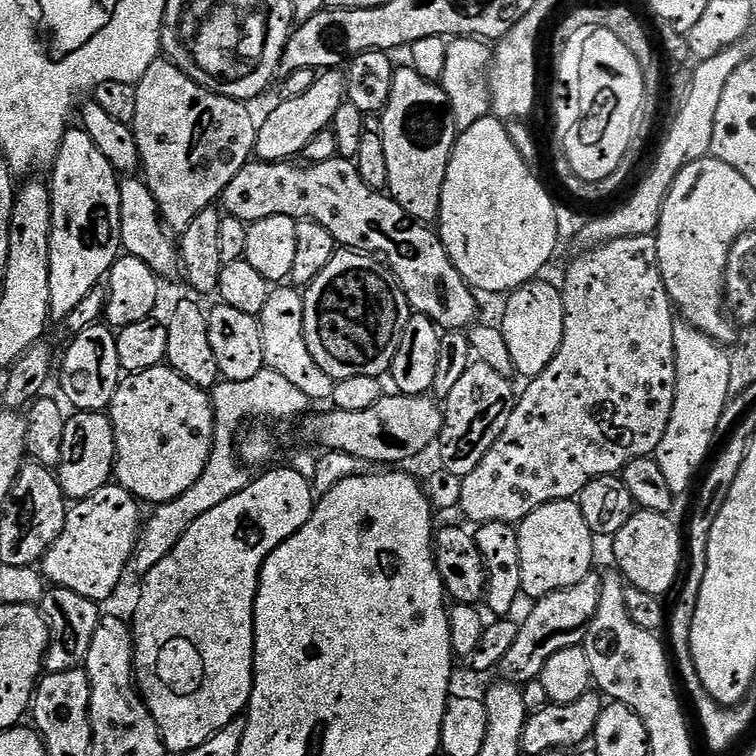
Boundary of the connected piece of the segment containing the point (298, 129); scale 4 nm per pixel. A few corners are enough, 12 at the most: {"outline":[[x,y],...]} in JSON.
{"outline":[[324,70],[256,129],[259,159],[299,157],[346,103],[346,76]]}

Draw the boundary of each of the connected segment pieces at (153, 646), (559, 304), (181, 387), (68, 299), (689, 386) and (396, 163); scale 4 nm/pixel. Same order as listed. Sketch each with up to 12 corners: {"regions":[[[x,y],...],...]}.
{"regions":[[[264,470],[139,585],[136,686],[169,753],[252,697],[266,557],[313,486]],[[545,278],[507,293],[498,320],[516,376],[542,374],[564,337]],[[161,366],[112,399],[114,480],[148,506],[202,478],[212,398]],[[80,126],[50,169],[50,316],[122,255],[121,177]],[[674,323],[676,393],[654,459],[692,484],[730,401],[731,355]],[[396,68],[379,117],[388,192],[440,215],[458,129],[439,83]]]}

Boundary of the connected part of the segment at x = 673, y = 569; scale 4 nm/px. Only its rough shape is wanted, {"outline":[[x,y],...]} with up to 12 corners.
{"outline":[[633,511],[612,544],[631,587],[661,598],[686,544],[671,515]]}

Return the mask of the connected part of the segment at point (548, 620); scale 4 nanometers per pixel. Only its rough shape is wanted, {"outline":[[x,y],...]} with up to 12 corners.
{"outline":[[599,571],[531,605],[498,672],[521,686],[583,645]]}

